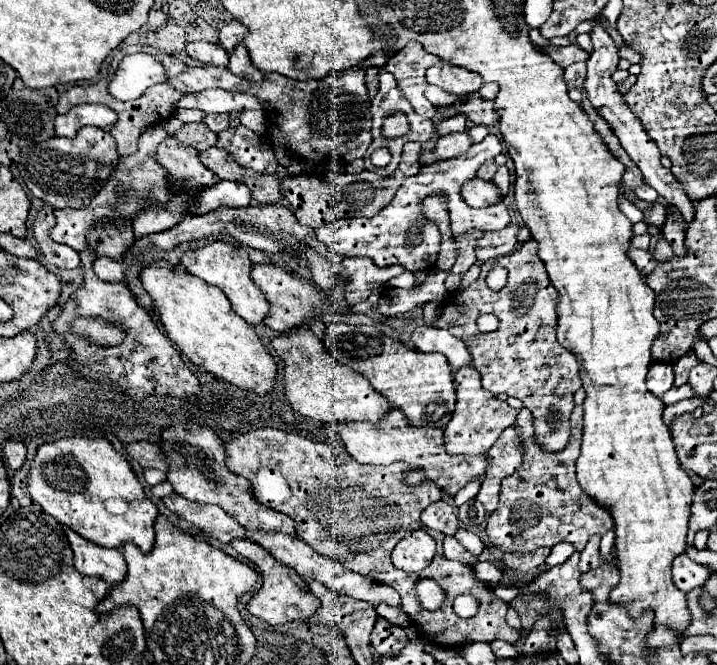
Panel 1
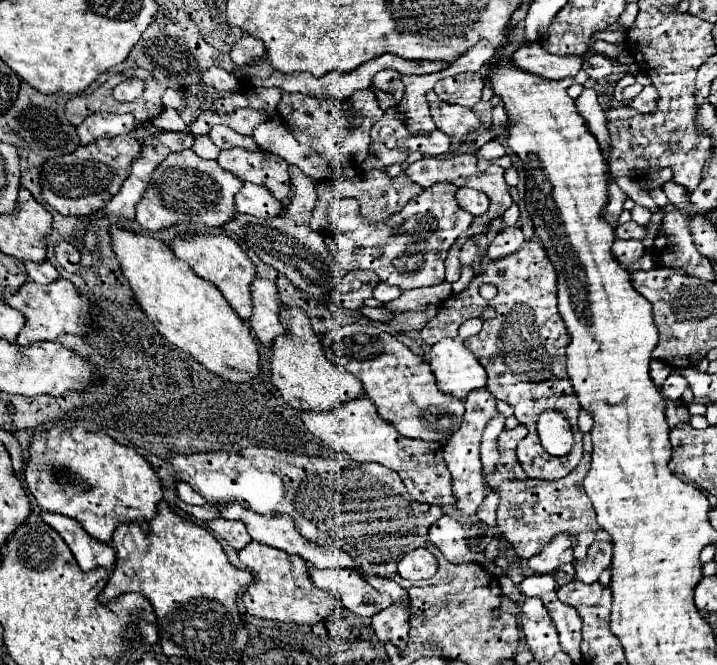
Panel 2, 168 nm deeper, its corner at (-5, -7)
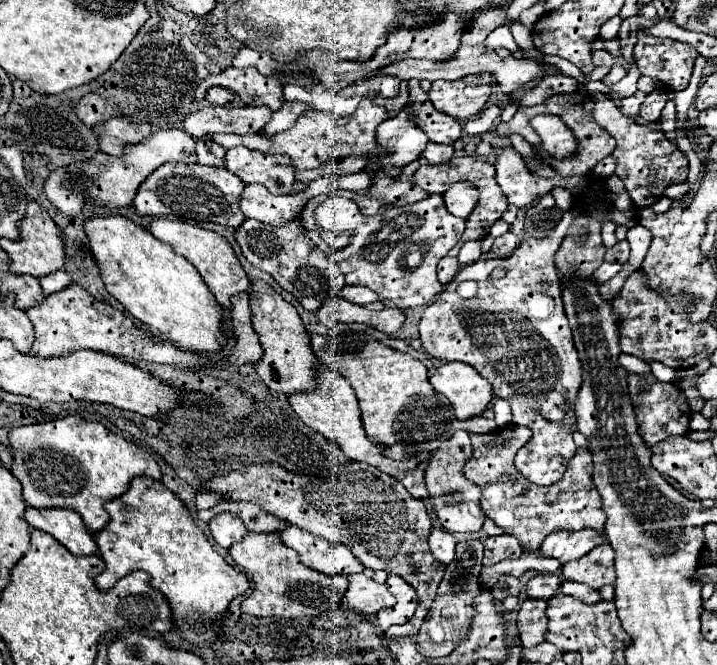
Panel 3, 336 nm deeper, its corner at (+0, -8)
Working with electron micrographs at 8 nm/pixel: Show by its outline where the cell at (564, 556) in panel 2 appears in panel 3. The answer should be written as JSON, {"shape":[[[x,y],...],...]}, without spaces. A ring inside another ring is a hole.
{"shape":[[[593,529],[557,531],[543,541],[539,553],[555,557],[561,561],[561,565],[565,565],[569,561],[581,559],[583,555],[587,555],[591,549],[595,549],[601,543],[607,543],[607,537]]]}

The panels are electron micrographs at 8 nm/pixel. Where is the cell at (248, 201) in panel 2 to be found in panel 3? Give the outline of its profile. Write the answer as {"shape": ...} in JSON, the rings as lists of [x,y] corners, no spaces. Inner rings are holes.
{"shape":[[[321,177],[311,181],[307,189],[293,195],[271,195],[263,185],[247,185],[241,195],[241,211],[267,225],[281,227],[293,219],[297,219],[309,199],[321,193],[331,193],[333,177]]]}

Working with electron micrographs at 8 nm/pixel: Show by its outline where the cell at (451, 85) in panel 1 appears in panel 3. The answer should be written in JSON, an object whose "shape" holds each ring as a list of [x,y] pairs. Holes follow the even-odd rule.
{"shape":[[[489,73],[461,77],[459,81],[433,81],[429,99],[437,111],[447,113],[459,121],[467,121],[485,111],[491,85],[493,77]]]}

